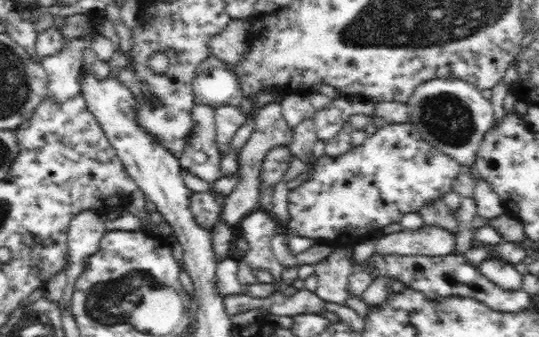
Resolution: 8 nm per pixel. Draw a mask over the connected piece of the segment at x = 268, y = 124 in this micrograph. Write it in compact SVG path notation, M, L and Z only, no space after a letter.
M269 103L262 107L255 115L254 124L252 136L239 155L239 182L230 195L226 196L225 204L222 205L220 220L231 227L238 227L243 218L254 212L256 208L258 198L260 198L259 175L266 153L278 146L289 147L293 142L293 128L286 123L281 112L281 105L278 103Z

